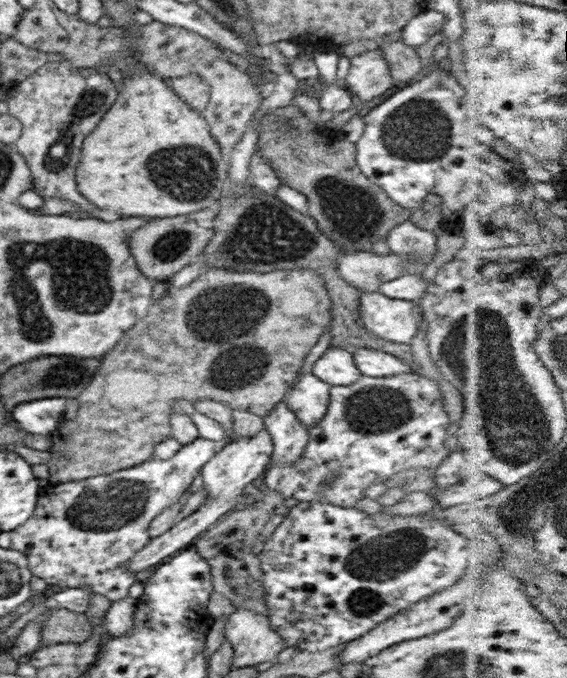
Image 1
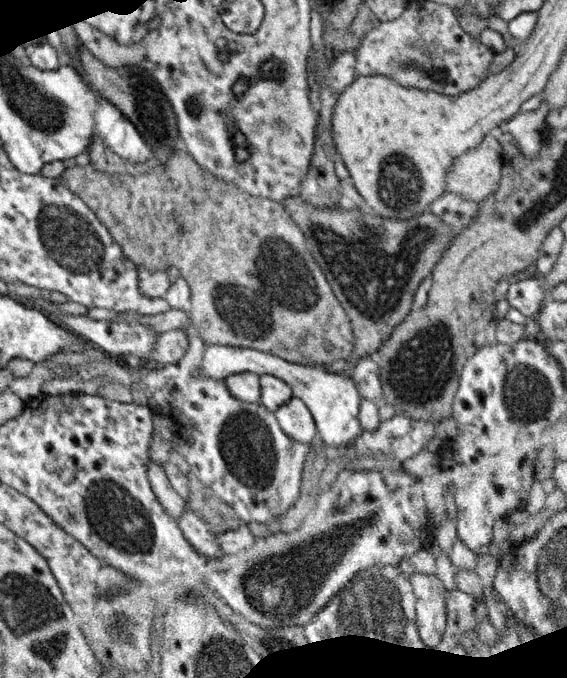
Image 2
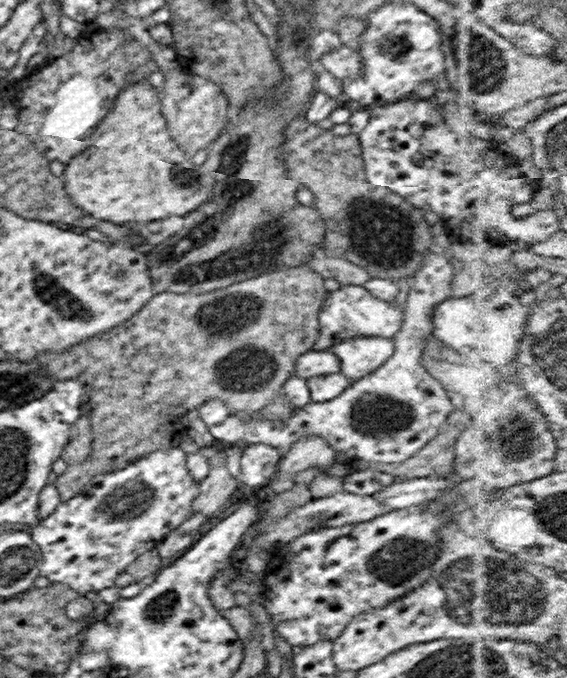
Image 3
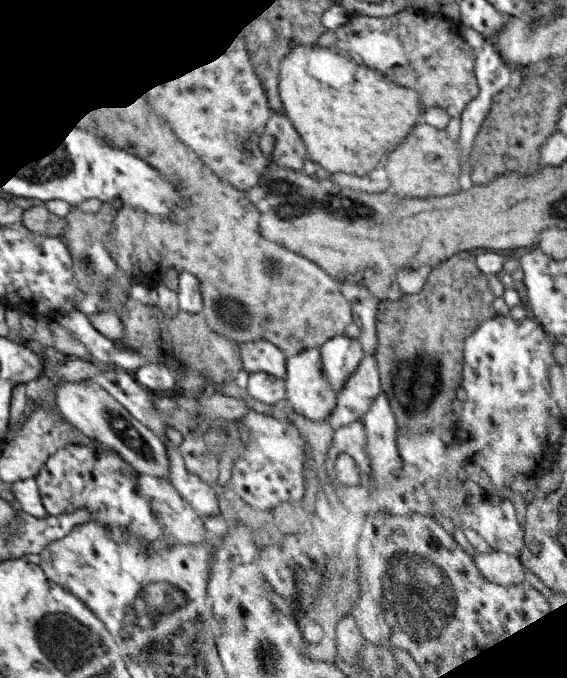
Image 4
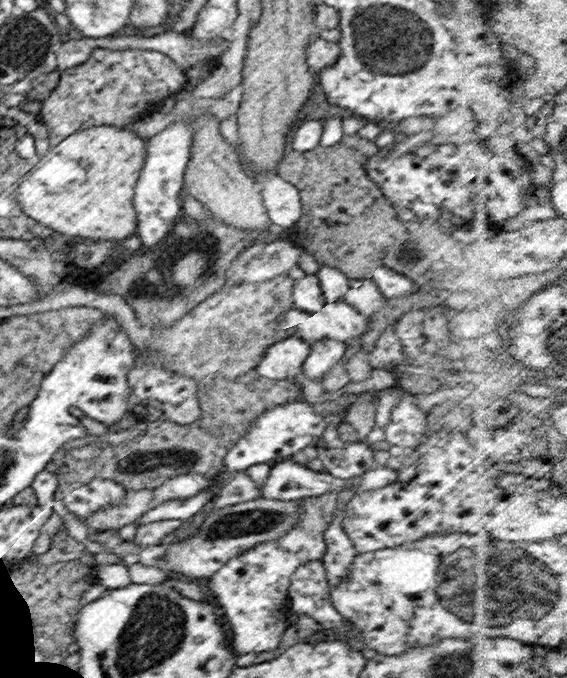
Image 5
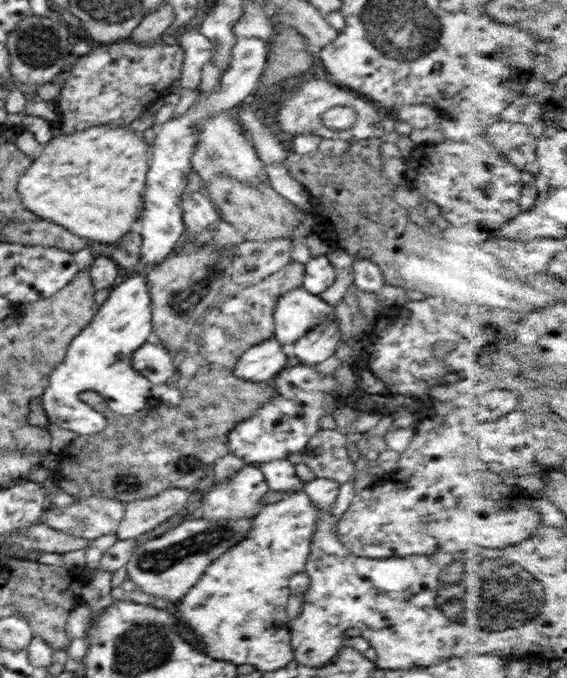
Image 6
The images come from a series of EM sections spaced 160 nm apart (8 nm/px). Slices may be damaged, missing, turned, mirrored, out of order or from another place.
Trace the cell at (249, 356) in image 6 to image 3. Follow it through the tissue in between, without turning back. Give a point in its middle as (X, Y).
(313, 365)

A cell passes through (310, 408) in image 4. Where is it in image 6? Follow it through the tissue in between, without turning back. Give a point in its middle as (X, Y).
(298, 312)

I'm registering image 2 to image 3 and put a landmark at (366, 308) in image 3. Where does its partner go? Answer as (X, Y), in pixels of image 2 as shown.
(340, 397)

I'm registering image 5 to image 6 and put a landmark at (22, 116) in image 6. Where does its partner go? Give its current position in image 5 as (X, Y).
(13, 124)

